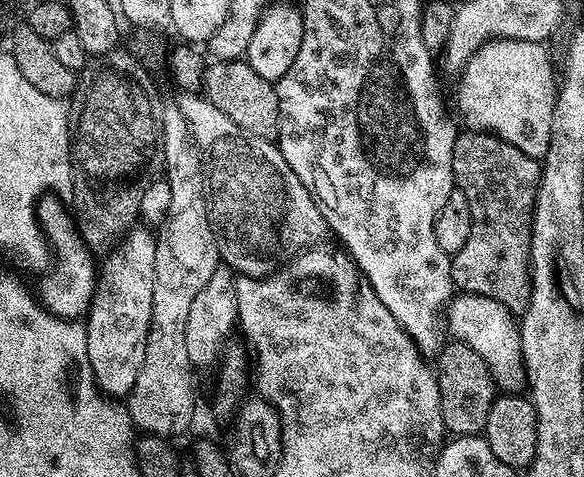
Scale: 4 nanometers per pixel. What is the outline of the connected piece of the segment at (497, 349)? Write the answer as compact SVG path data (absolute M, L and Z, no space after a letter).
M457 293L447 304L447 331L454 340L467 344L488 365L493 382L502 392L521 393L526 390L525 364L521 361L521 333L513 312L491 297Z

